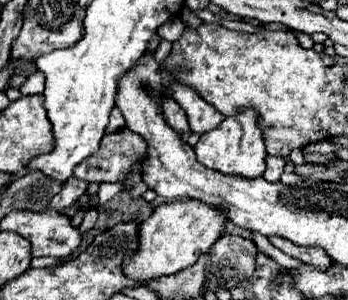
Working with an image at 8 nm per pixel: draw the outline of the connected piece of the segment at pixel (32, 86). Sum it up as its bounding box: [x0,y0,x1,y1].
[20,70,45,96]

